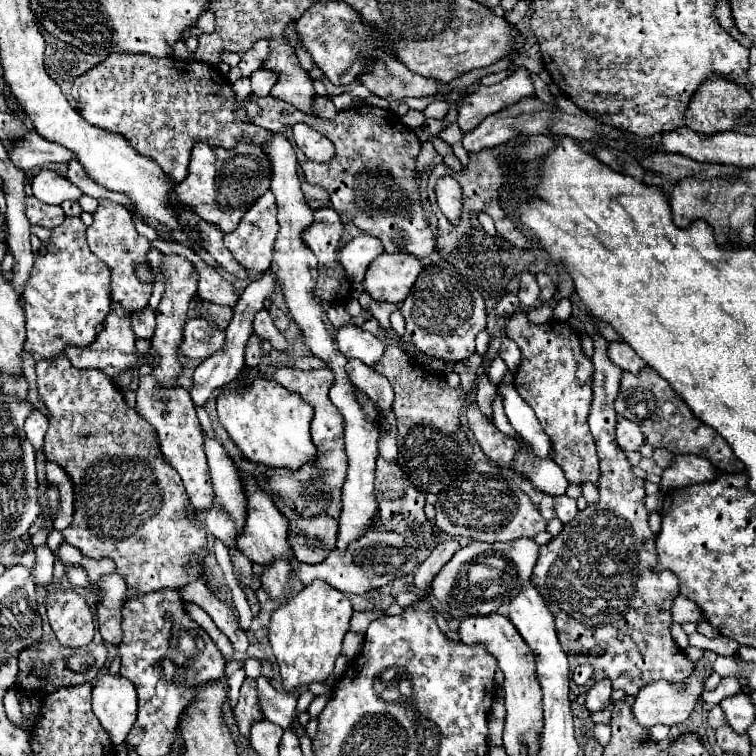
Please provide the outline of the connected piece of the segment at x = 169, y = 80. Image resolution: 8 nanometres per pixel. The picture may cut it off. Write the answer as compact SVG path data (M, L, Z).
M110 54L104 62L90 68L86 74L74 80L72 86L74 100L78 102L78 112L90 124L118 132L130 144L148 158L154 158L166 174L178 184L186 178L186 168L190 162L190 150L196 142L208 142L210 146L234 148L236 142L244 136L250 142L266 144L270 142L270 130L246 124L234 116L234 92L226 76L204 62L194 58L174 60L174 58L154 58L150 54Z

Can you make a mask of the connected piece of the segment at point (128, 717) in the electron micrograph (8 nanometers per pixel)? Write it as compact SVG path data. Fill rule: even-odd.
M104 674L98 678L98 682L92 688L92 710L98 716L104 730L110 734L112 744L124 742L126 734L136 722L136 690L134 684L128 678L122 678L120 674Z

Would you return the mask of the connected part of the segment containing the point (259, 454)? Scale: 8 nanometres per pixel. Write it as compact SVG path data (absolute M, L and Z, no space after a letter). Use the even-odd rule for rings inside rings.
M256 378L252 384L234 390L224 388L216 398L216 410L232 442L236 442L250 462L296 470L316 456L316 448L310 440L310 420L314 408L304 402L298 392L292 392L274 380Z

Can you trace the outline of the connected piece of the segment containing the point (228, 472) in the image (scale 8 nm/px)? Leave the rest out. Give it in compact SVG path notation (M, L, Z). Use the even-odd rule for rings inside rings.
M204 436L204 446L216 488L214 506L222 508L234 520L236 534L240 534L246 524L246 488L240 478L240 470L216 436Z

